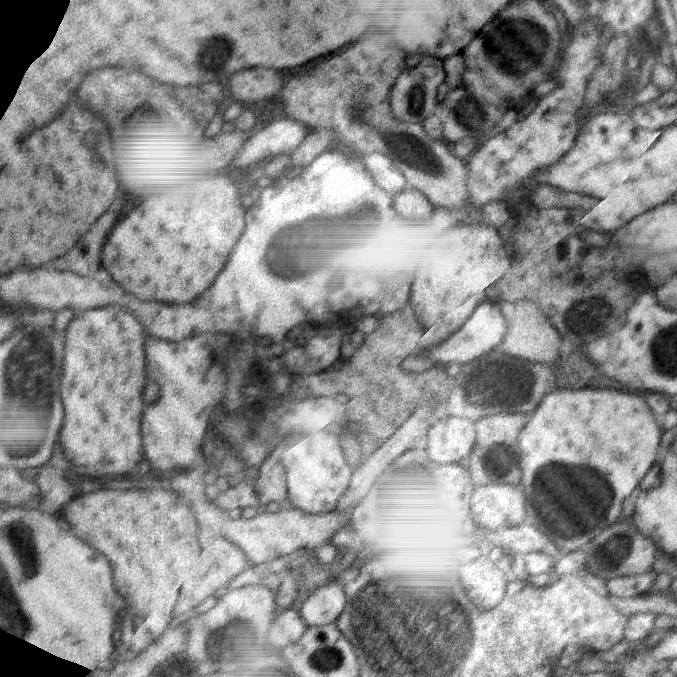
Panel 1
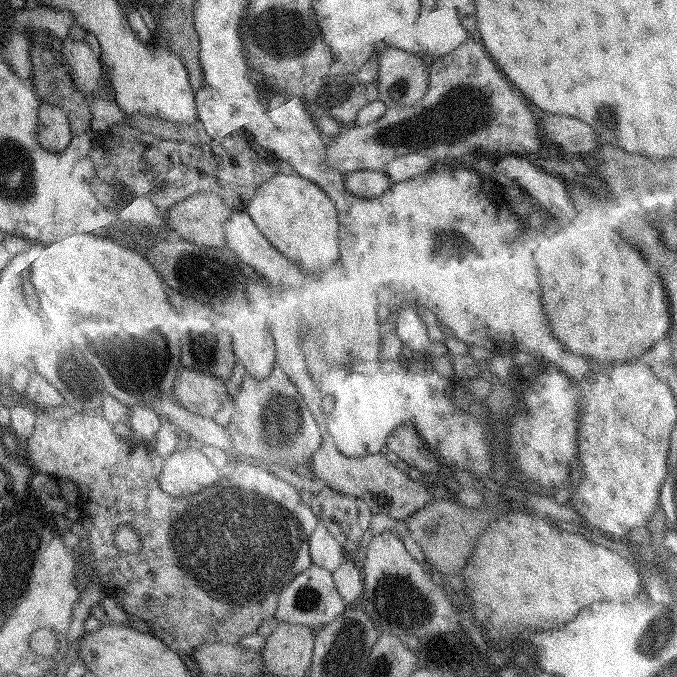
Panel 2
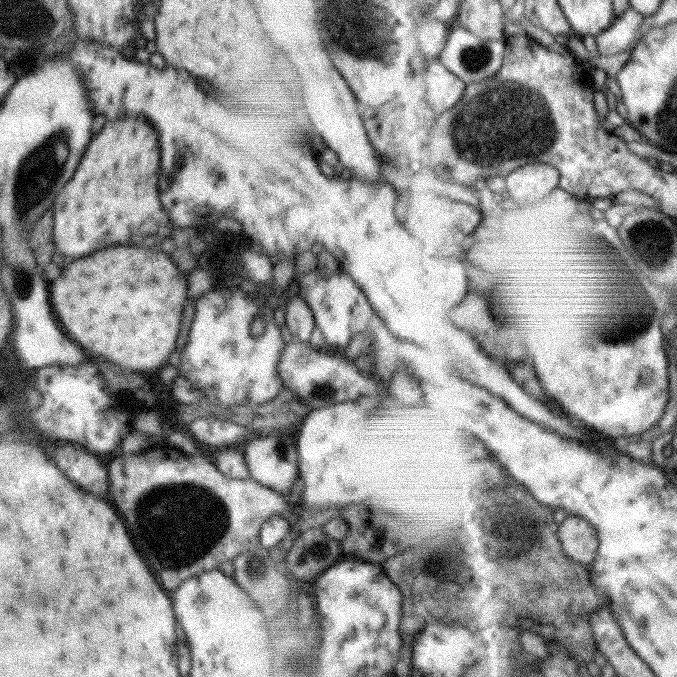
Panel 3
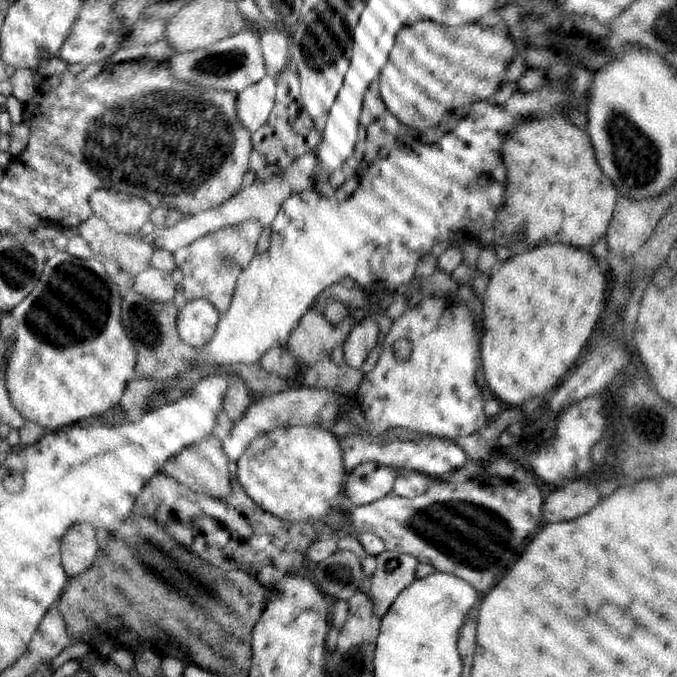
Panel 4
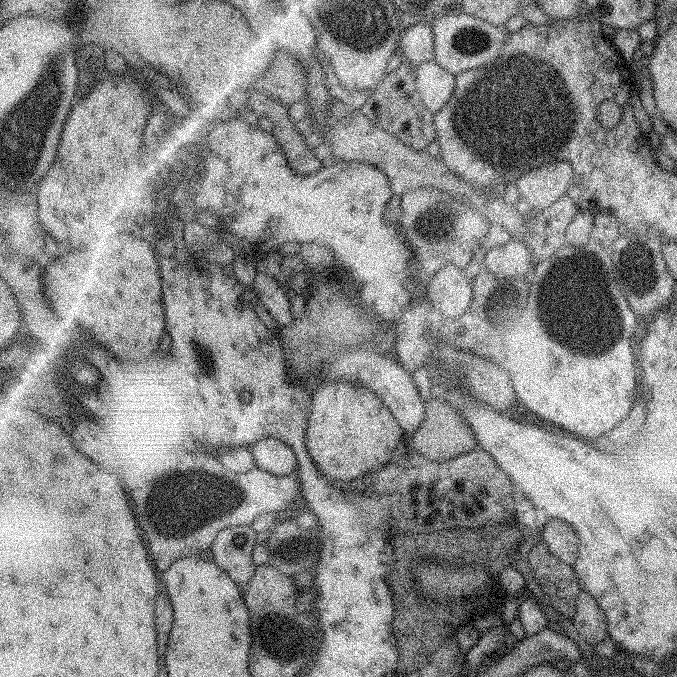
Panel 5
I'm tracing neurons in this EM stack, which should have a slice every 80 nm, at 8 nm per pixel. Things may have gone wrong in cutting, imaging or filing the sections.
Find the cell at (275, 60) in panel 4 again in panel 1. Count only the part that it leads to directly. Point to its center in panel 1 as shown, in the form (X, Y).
(287, 629)

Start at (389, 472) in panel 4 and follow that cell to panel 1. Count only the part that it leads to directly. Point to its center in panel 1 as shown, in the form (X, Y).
(413, 206)

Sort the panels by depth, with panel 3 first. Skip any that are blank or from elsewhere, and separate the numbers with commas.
3, 4, 5, 2, 1

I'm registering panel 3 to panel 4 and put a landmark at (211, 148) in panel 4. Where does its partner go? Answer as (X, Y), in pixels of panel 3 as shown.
(465, 126)

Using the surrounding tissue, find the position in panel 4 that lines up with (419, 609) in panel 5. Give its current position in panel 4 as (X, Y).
(230, 643)

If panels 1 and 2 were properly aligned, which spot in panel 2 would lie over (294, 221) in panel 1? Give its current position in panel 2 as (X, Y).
(473, 240)

